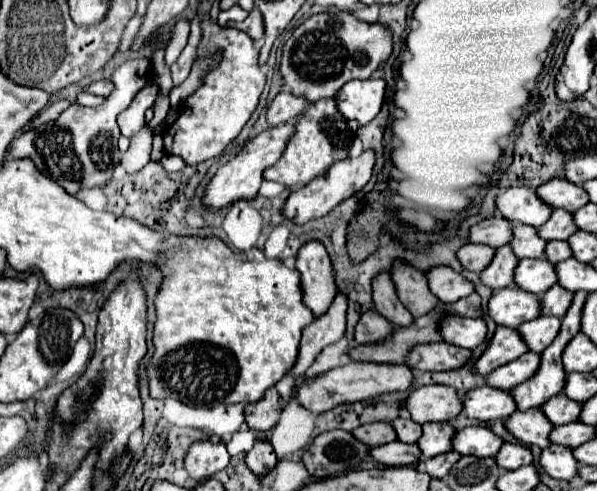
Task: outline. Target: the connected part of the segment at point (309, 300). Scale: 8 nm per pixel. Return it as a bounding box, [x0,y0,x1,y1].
[297,242,337,318]

